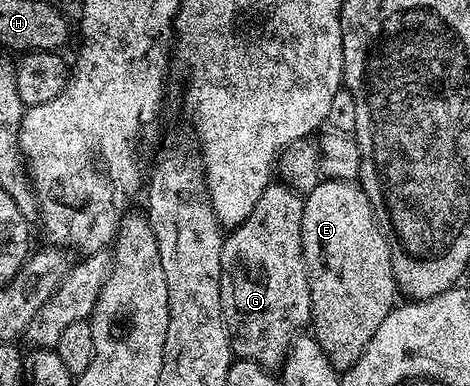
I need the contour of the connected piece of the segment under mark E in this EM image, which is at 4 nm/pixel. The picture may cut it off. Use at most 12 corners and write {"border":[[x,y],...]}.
{"border":[[359,183],[306,193],[311,335],[338,370],[398,304]]}

